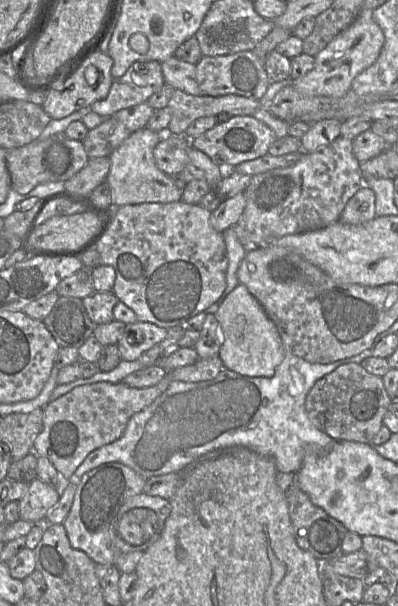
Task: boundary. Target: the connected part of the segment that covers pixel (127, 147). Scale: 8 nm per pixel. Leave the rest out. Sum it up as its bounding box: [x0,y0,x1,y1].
[106,127,182,208]

